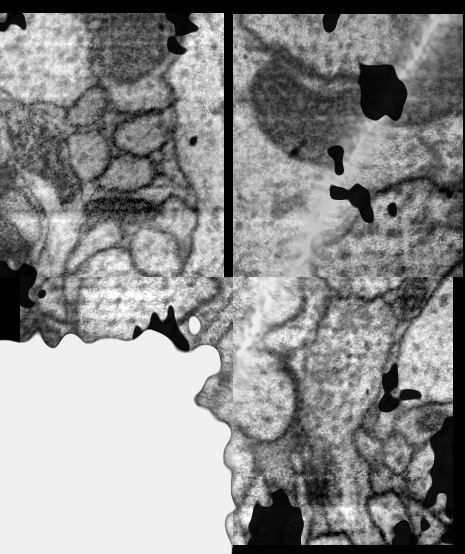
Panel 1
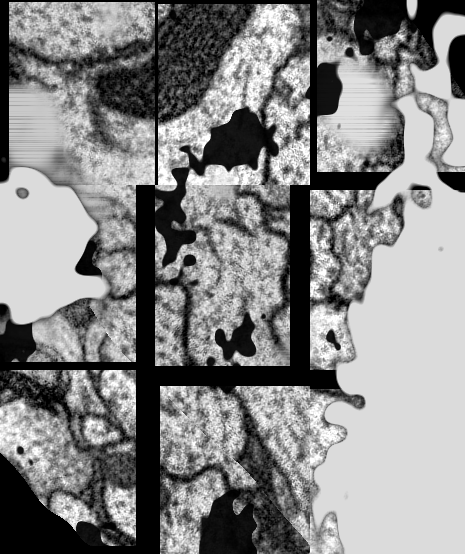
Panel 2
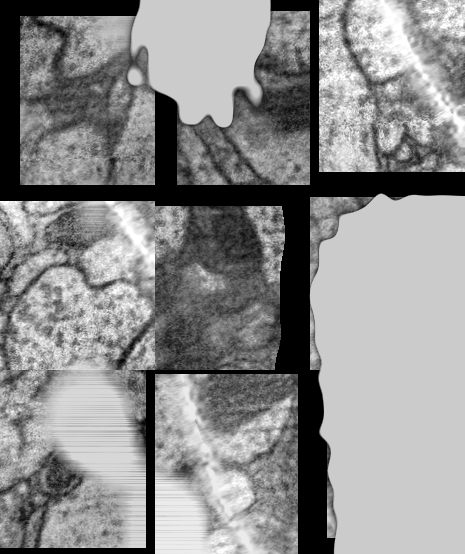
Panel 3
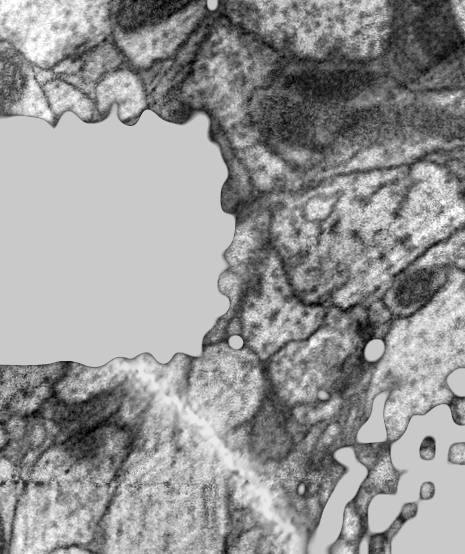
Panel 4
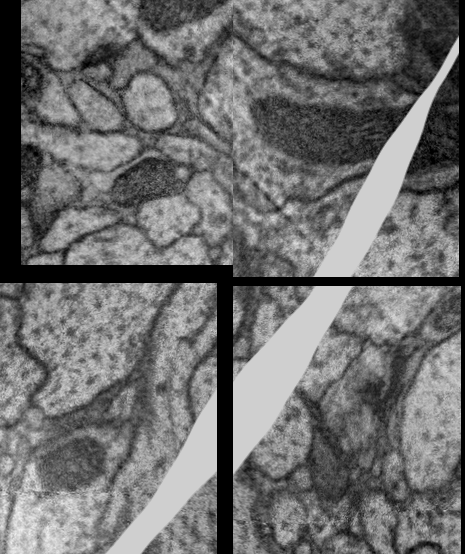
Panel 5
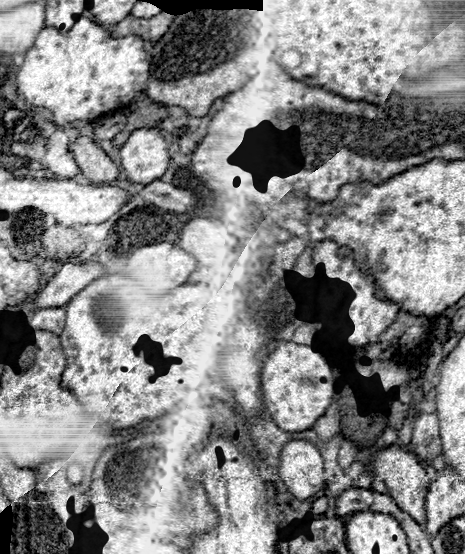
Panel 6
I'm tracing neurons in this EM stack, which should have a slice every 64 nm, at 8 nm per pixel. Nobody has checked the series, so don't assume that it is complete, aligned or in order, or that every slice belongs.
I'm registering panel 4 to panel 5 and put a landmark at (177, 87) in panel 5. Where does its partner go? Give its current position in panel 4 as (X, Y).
(146, 83)

